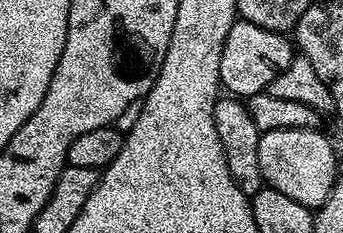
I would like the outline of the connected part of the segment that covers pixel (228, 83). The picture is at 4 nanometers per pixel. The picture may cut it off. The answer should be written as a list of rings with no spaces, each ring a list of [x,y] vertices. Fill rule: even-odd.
[[[237,21],[230,33],[226,33],[226,45],[222,45],[220,86],[232,97],[263,95],[274,81],[274,77],[289,68],[293,58],[294,43],[287,34],[262,29],[253,23]]]

